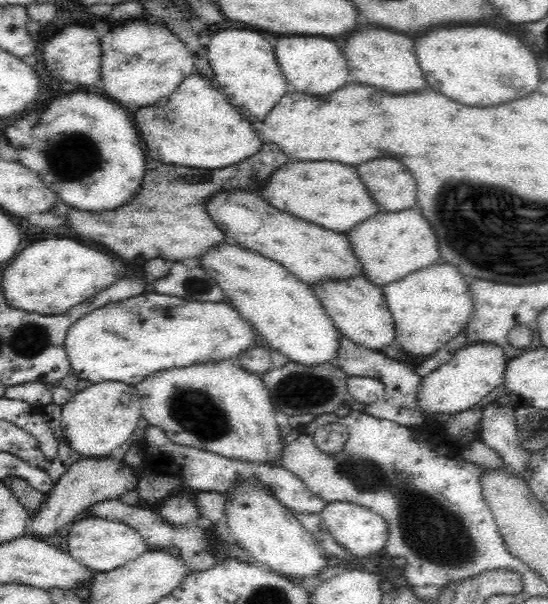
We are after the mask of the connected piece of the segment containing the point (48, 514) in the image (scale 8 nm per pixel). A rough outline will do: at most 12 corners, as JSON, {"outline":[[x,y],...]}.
{"outline":[[81,458],[55,482],[25,536],[58,531],[139,480],[124,460]]}

